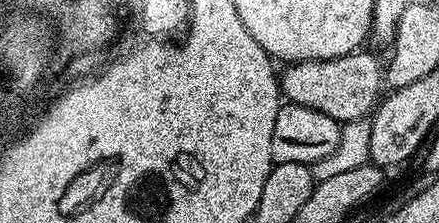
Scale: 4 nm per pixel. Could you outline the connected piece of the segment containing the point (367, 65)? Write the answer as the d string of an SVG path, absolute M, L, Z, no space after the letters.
M359 49L352 55L289 64L280 75L280 91L289 102L328 113L337 123L365 120L383 98L382 67L374 55Z

